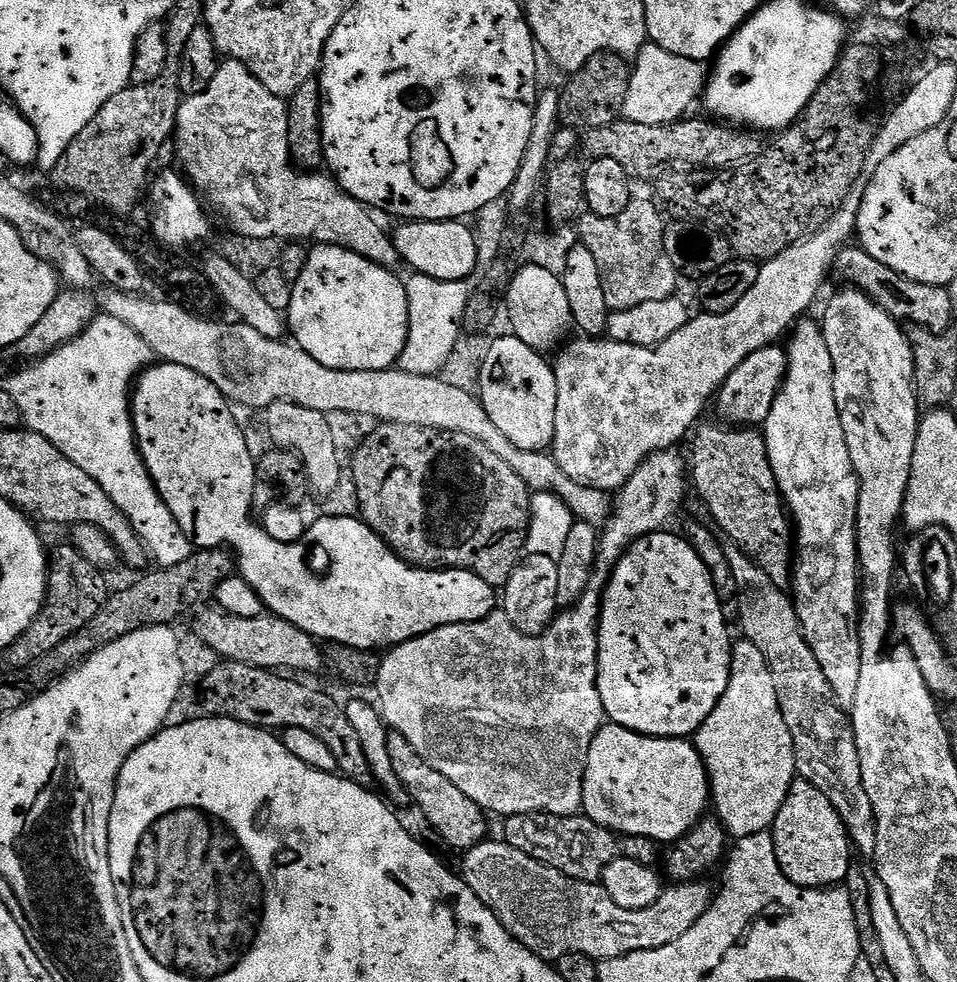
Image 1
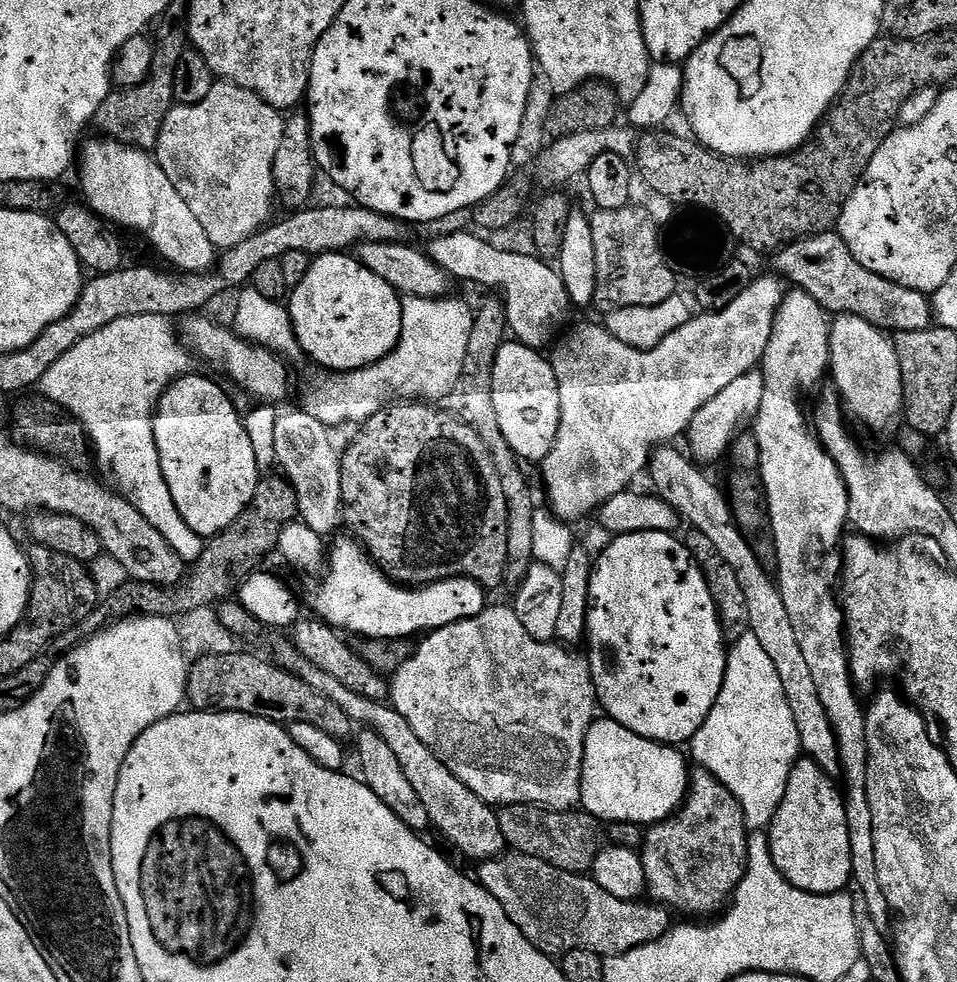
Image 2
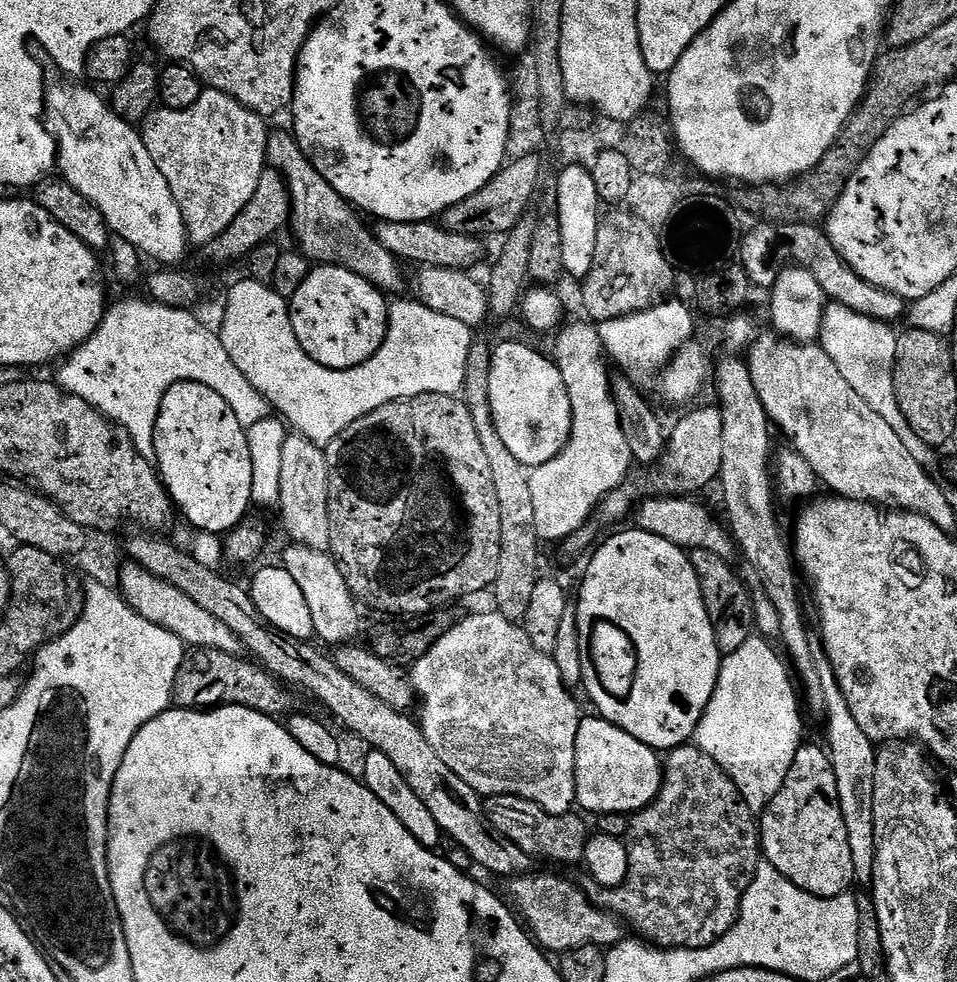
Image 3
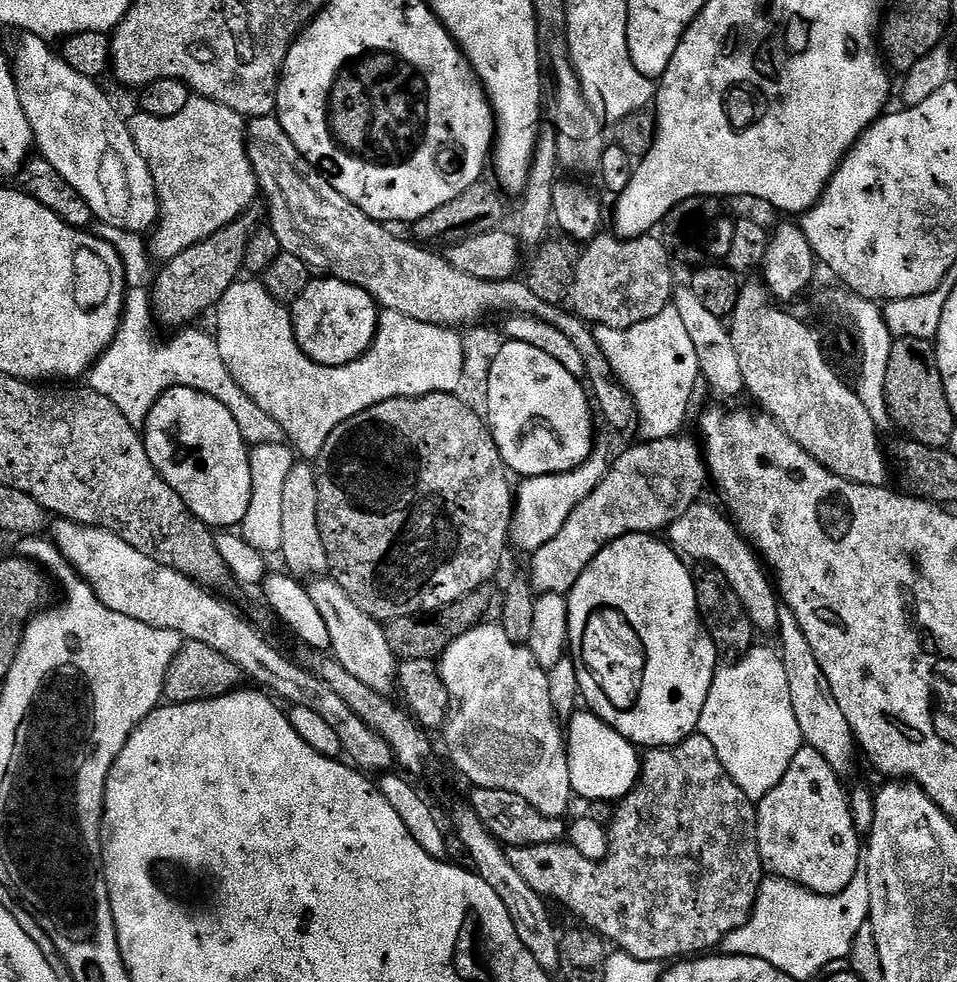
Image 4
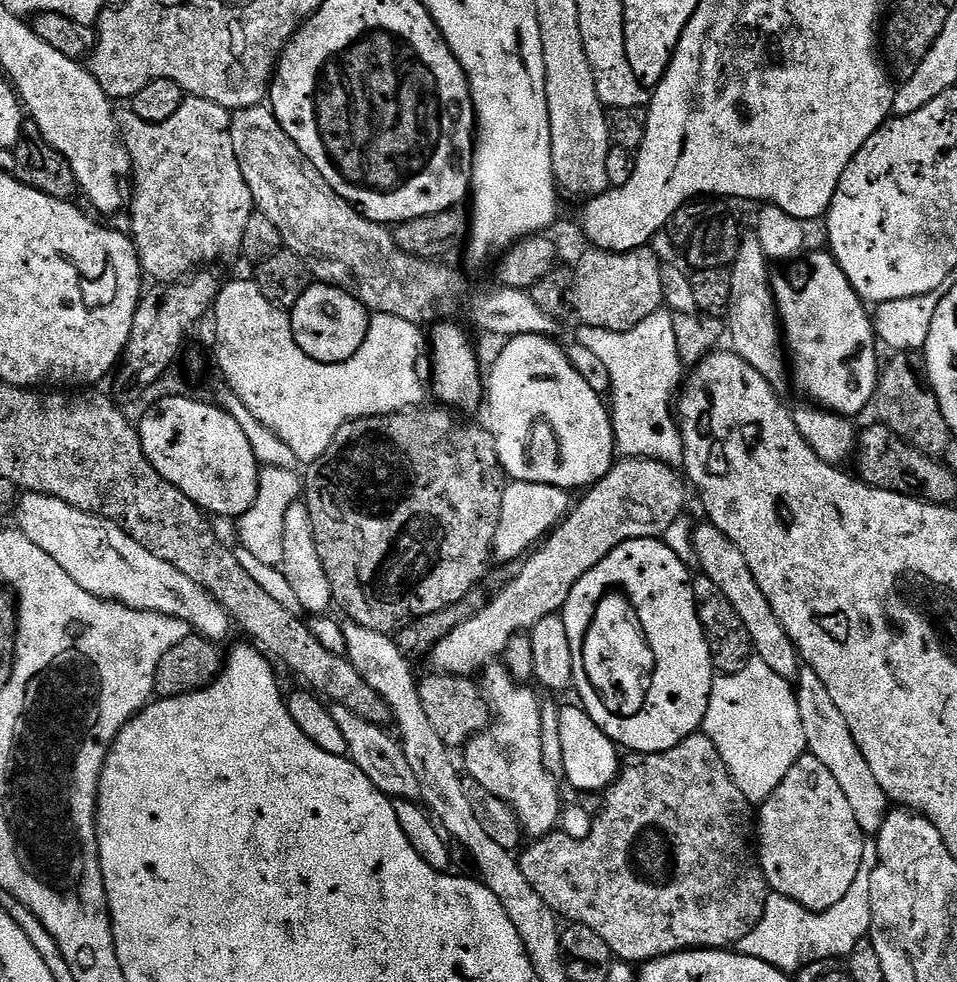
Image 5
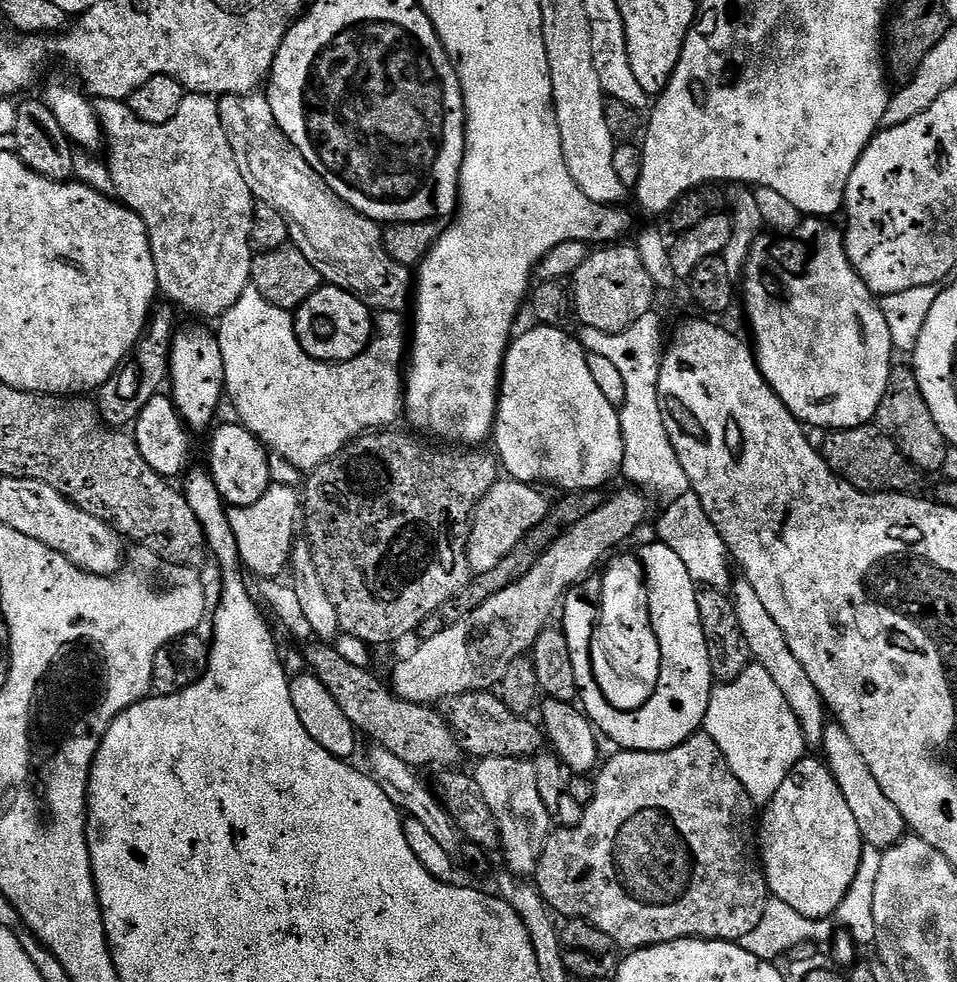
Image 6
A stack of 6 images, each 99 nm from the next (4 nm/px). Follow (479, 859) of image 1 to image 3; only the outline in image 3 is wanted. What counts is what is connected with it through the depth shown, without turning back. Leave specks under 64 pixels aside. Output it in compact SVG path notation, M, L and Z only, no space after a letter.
M529 870L523 876L511 877L507 884L508 892L512 895L511 903L519 919L545 953L563 954L587 944L595 944L597 948L607 950L625 939L626 928L619 916L604 911L591 895L587 896L566 877L555 876L552 872L536 871Z

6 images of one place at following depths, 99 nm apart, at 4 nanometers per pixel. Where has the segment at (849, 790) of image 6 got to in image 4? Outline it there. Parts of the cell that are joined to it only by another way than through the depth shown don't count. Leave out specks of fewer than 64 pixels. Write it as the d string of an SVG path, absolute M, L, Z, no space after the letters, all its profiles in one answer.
M783 606L778 610L779 636L778 651L782 658L782 666L786 666L786 679L790 686L790 706L794 706L794 718L798 718L798 730L802 730L804 743L807 747L818 750L818 754L822 754L822 758L830 762L833 770L841 774L847 773L848 755L852 751L855 753L858 748L856 738L850 730L850 722L846 722L846 714L842 714L842 709L838 707L834 690L830 690L830 682L826 682L826 674L822 674L822 666L818 666L818 658L814 658L814 649L810 646L806 634L802 634L802 626L798 626L798 618L794 618L792 611Z

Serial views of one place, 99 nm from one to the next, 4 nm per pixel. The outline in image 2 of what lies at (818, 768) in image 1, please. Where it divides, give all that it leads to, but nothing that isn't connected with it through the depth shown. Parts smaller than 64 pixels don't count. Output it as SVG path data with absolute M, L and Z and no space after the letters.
M661 446L653 451L646 472L647 475L652 475L652 484L656 487L655 495L672 506L681 519L683 517L689 520L695 531L706 534L706 538L710 538L713 546L722 553L722 558L730 566L730 570L734 570L738 586L742 586L746 597L748 630L754 634L754 638L758 638L758 643L766 650L770 662L774 662L778 678L782 678L786 702L790 702L794 723L798 725L801 753L817 764L826 775L839 777L841 771L838 738L834 734L834 726L830 726L830 718L826 718L826 706L822 706L822 698L818 698L814 677L810 674L802 649L798 647L790 617L787 616L786 606L782 602L780 586L770 575L769 569L768 572L764 569L764 564L756 557L755 550L748 545L749 537L736 523L736 515L729 497L720 493L719 486L704 473L707 471L703 467L697 466L681 452L676 446Z

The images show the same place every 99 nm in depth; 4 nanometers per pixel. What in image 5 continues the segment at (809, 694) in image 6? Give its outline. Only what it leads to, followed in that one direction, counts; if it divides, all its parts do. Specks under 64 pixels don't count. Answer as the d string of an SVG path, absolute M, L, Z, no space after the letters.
M707 522L701 524L693 527L692 542L696 554L695 561L697 565L700 564L703 575L708 576L710 582L714 582L714 586L718 586L722 594L730 598L730 606L738 610L738 618L742 618L742 626L746 626L755 655L759 660L766 662L766 666L770 666L779 676L795 677L802 661L782 622L778 622L774 610L770 610L770 602L766 602L766 594L758 590L758 582L754 582L754 574L750 574L750 566L747 565L746 558L738 550L738 546L735 546L730 538L726 538L717 527Z

